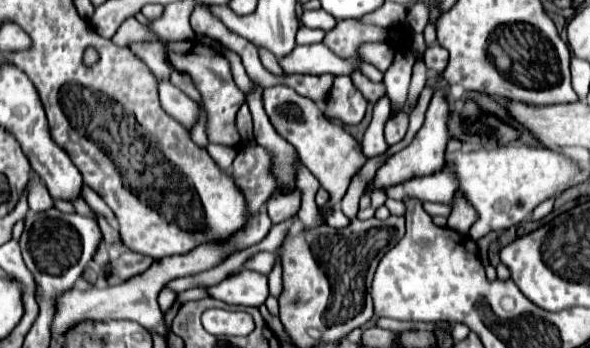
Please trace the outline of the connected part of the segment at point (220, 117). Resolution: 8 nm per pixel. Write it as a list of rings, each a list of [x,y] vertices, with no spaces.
[[[197,39],[179,41],[179,43],[165,43],[165,49],[167,49],[171,65],[181,73],[191,75],[195,87],[199,89],[199,93],[203,97],[203,105],[205,105],[205,111],[209,115],[209,123],[207,123],[209,141],[237,147],[241,143],[241,139],[239,139],[239,133],[235,129],[235,113],[245,103],[245,95],[233,81],[229,61],[217,49],[207,47],[205,43],[201,43]]]

